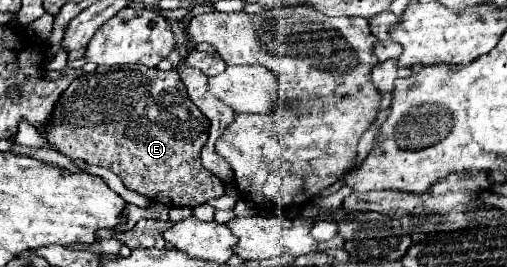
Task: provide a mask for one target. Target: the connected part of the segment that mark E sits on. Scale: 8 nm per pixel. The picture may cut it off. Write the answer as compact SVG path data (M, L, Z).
M98 66L94 72L90 74L84 74L82 78L74 80L70 84L70 88L62 94L62 100L58 102L58 108L54 108L54 116L50 118L50 124L46 128L46 132L42 134L48 144L52 144L56 150L60 150L62 154L66 154L68 158L76 160L84 160L86 164L94 164L94 166L102 166L102 168L108 168L112 170L128 190L134 190L142 196L148 196L152 202L158 202L158 204L166 204L166 206L200 206L200 204L206 204L210 198L218 198L224 194L224 184L212 174L208 172L202 162L200 162L200 150L202 146L206 144L206 138L208 138L208 130L210 128L210 122L206 120L206 116L202 116L202 112L192 104L192 100L186 96L186 88L178 76L176 70L158 70L158 68L146 68L146 66Z

